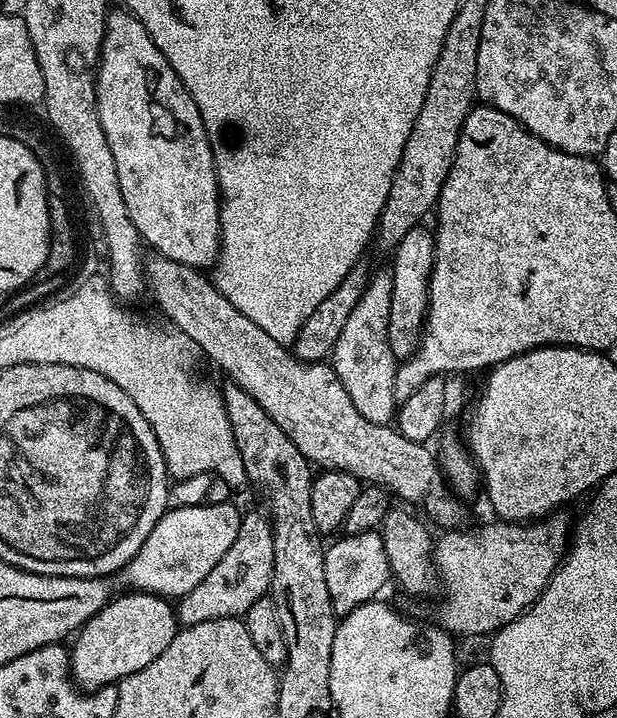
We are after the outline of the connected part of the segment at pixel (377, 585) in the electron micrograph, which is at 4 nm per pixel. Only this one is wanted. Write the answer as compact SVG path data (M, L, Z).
M379 531L343 535L342 539L325 549L323 570L331 608L340 618L348 616L366 601L375 599L384 584L389 583L391 577L385 544L382 542Z

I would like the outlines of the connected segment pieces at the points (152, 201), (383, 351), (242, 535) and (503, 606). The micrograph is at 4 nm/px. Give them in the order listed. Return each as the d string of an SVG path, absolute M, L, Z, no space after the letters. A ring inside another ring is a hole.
M109 11L100 47L100 62L96 65L96 109L110 154L114 154L122 199L141 241L147 247L149 244L153 253L197 270L211 269L220 254L220 187L202 114L170 62L166 62L162 50L154 46L154 38L150 38L146 26L131 12L119 11Z
M375 271L358 299L357 306L351 311L330 357L331 366L338 374L342 386L346 386L346 394L350 394L350 402L354 402L358 414L362 414L366 422L387 425L393 423L398 407L394 398L394 374L398 362L388 341L391 293L391 271Z
M245 511L241 515L238 534L230 546L230 550L226 550L226 554L222 554L218 566L214 566L214 570L210 570L210 574L206 574L206 578L202 578L202 582L198 582L198 586L194 586L194 590L190 590L175 601L176 619L183 627L198 626L198 622L210 622L218 618L243 617L244 613L250 610L250 606L254 606L254 602L258 602L258 598L269 595L274 570L274 538L272 537L271 519L263 511L260 512L247 513Z
M564 514L545 516L535 522L495 522L484 524L473 532L448 530L435 541L432 558L439 583L444 584L444 601L440 604L439 627L453 637L495 634L518 618L542 594L556 573L570 543L570 520Z

